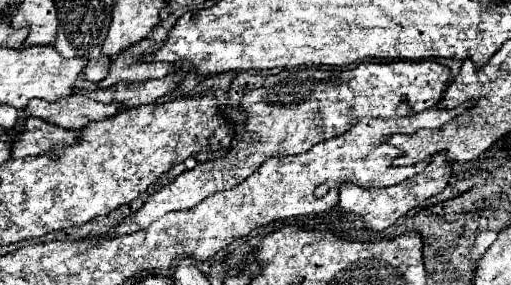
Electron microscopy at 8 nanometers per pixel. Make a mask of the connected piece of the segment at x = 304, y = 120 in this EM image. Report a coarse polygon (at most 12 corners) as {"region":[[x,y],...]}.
{"region":[[435,61],[291,69],[243,95],[241,139],[111,227],[145,229],[363,117],[441,101]]}

